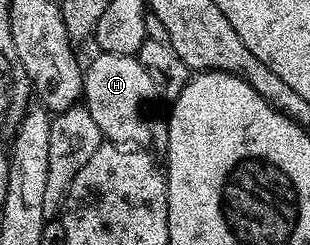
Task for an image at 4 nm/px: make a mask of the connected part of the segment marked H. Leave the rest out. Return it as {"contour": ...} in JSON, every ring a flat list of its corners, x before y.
{"contour":[[98,52,98,57,90,65,84,66,85,92,83,94,83,104,87,111,91,111,91,116,95,118,95,124,99,126,102,138,106,142,116,143,122,147,145,147,153,137,153,129,149,126,149,121,145,116,153,109,155,102,155,90,151,75,143,71,143,63,137,61,136,56,127,54,111,54]]}

